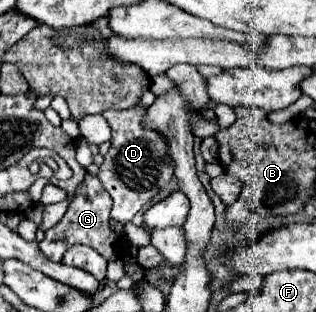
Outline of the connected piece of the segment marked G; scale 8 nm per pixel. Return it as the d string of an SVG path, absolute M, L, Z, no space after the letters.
M87 174L85 176L85 182L87 182L87 190L77 196L65 216L61 218L61 222L57 222L53 228L49 228L45 232L45 238L39 242L39 248L41 252L45 254L45 258L49 258L51 262L59 262L65 254L67 248L71 248L73 244L87 244L95 250L99 250L105 258L113 258L115 254L119 254L119 242L117 242L117 236L109 230L109 212L111 212L111 196L107 194L107 190L103 188L103 184L99 182L97 176L91 176Z

